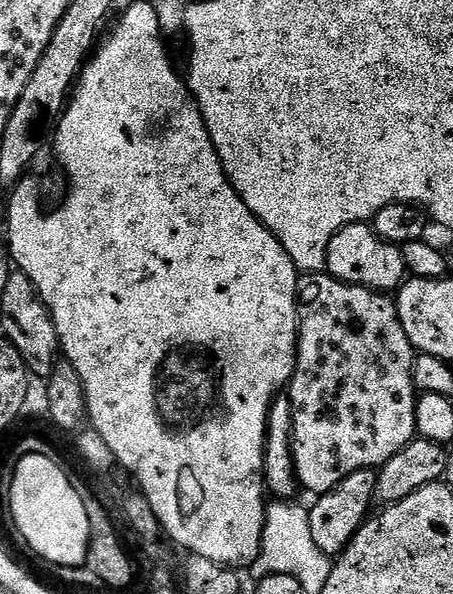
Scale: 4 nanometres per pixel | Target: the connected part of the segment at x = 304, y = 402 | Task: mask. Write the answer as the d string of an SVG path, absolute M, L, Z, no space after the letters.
M305 273L298 278L297 293L299 303L303 310L299 315L299 354L297 357L297 368L293 379L287 388L287 394L293 406L293 433L291 442L293 444L293 460L297 470L297 482L302 488L313 491L314 496L326 495L339 481L351 477L351 473L360 471L372 471L380 469L384 463L391 461L399 449L412 439L418 438L417 434L417 400L419 392L413 383L413 364L415 360L415 348L407 337L402 323L398 304L386 292L372 291L359 285L351 285L339 281L334 275L328 273Z

